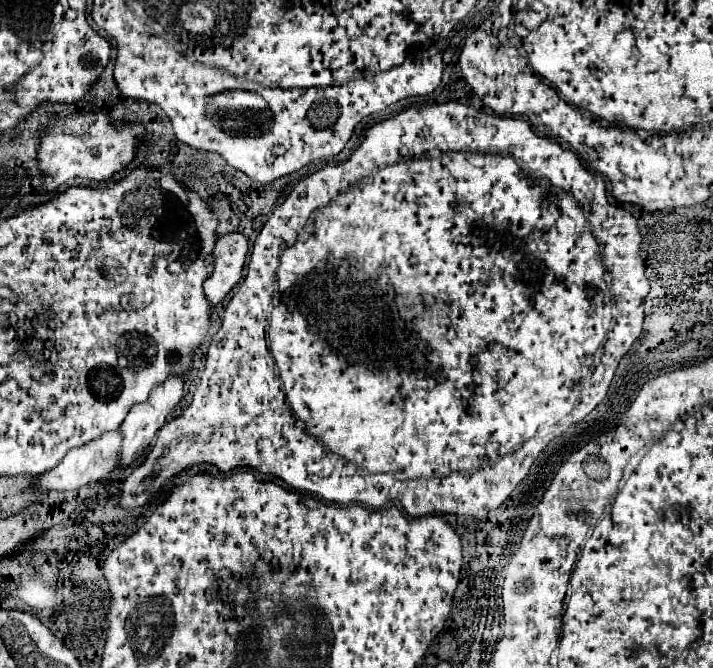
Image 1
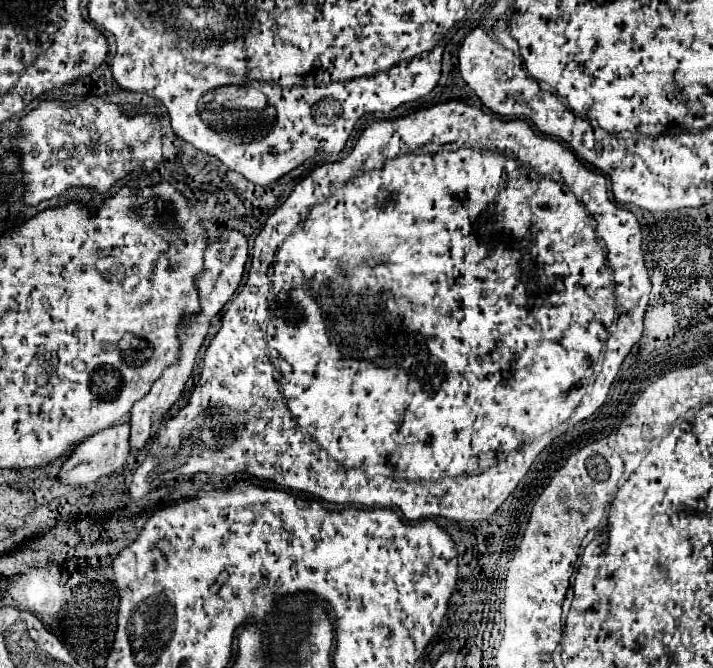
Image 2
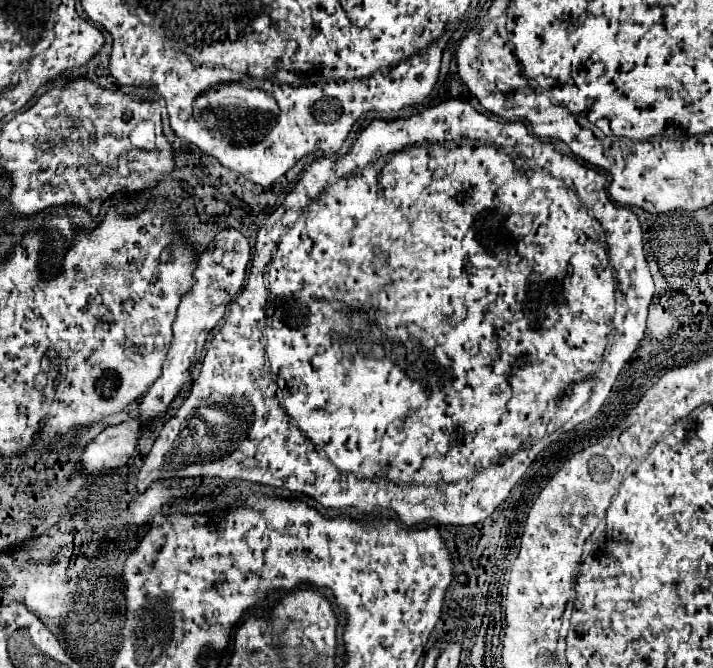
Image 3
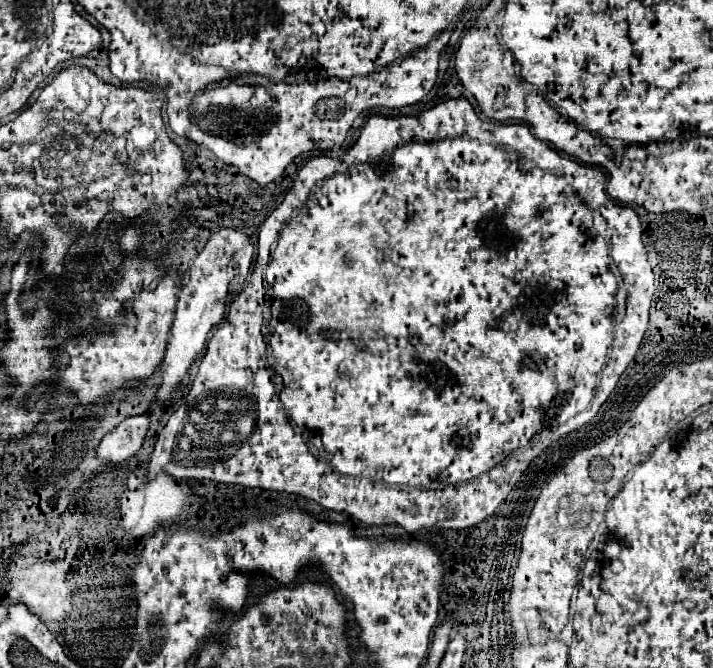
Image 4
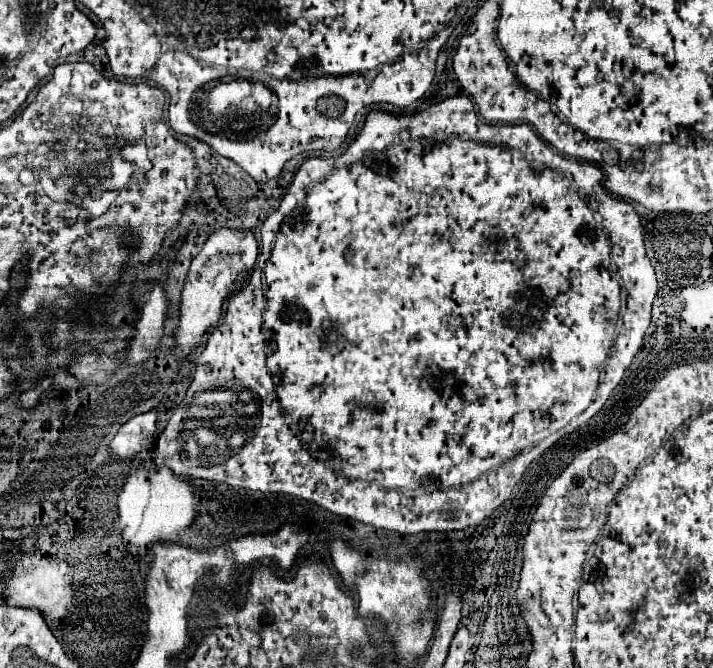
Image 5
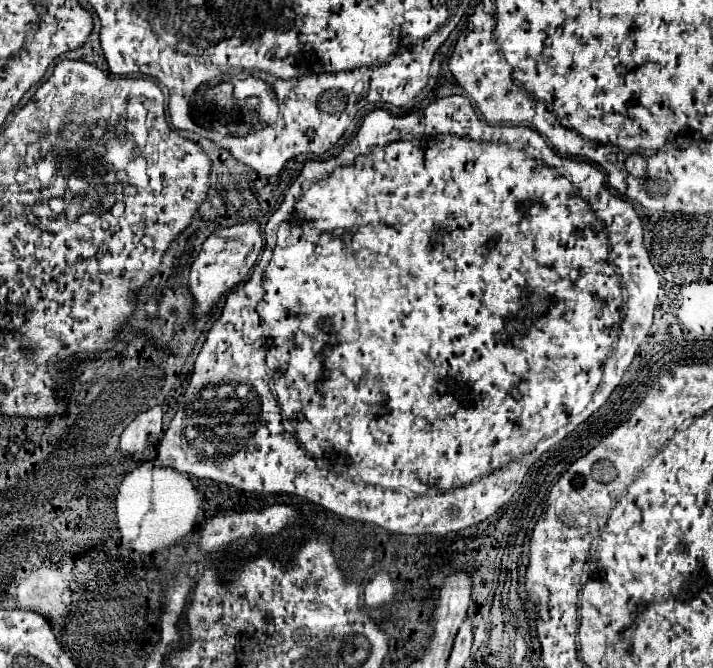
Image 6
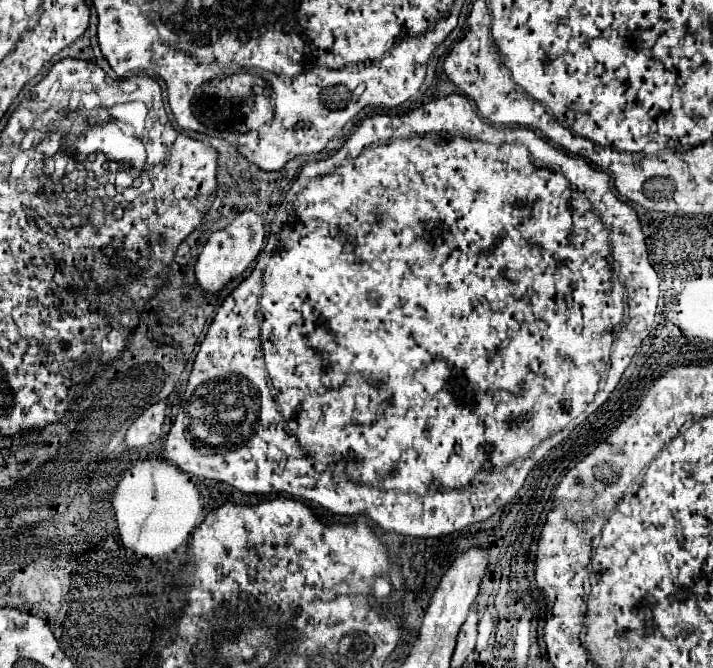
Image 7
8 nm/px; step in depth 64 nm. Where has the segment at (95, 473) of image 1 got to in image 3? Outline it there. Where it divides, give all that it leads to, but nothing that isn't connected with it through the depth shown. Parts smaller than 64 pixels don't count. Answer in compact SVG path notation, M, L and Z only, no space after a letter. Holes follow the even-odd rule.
M128 418L122 424L106 428L84 450L82 456L84 468L88 472L96 472L124 466L136 452L140 432L142 432L140 418Z

